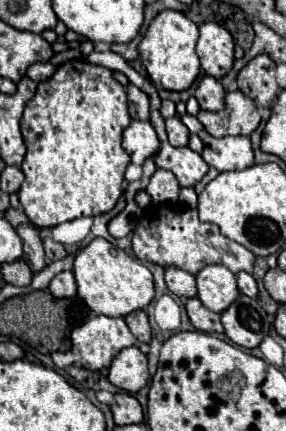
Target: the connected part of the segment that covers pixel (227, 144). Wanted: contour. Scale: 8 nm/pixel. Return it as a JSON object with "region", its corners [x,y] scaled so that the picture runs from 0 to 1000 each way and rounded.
{"region":[[[668,265],[626,269],[626,278],[661,297],[661,306],[689,311],[717,343],[710,343],[710,371],[731,385],[752,385],[766,399],[794,394],[850,394],[892,381],[878,325],[864,316],[787,316],[787,320],[745,320],[731,316],[696,278]]]}

